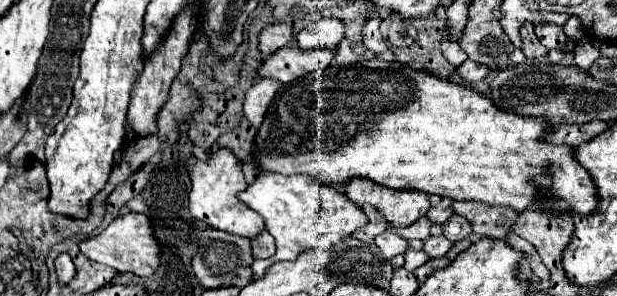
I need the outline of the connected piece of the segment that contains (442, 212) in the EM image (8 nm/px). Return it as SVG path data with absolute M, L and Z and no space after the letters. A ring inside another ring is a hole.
M442 198L442 200L440 200L440 204L432 206L432 208L428 210L428 214L426 214L426 216L432 220L432 224L444 224L452 214L454 214L452 200L450 200L450 198Z

